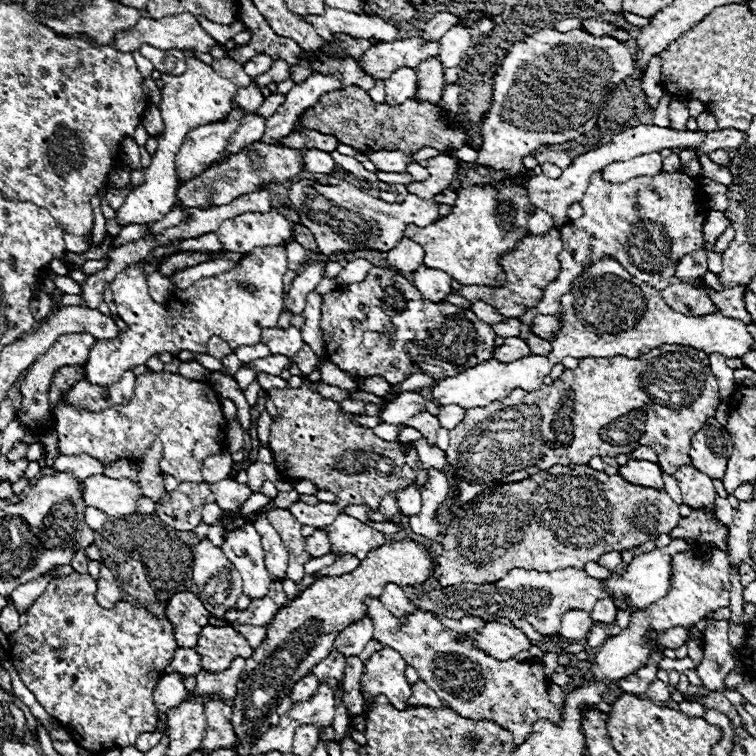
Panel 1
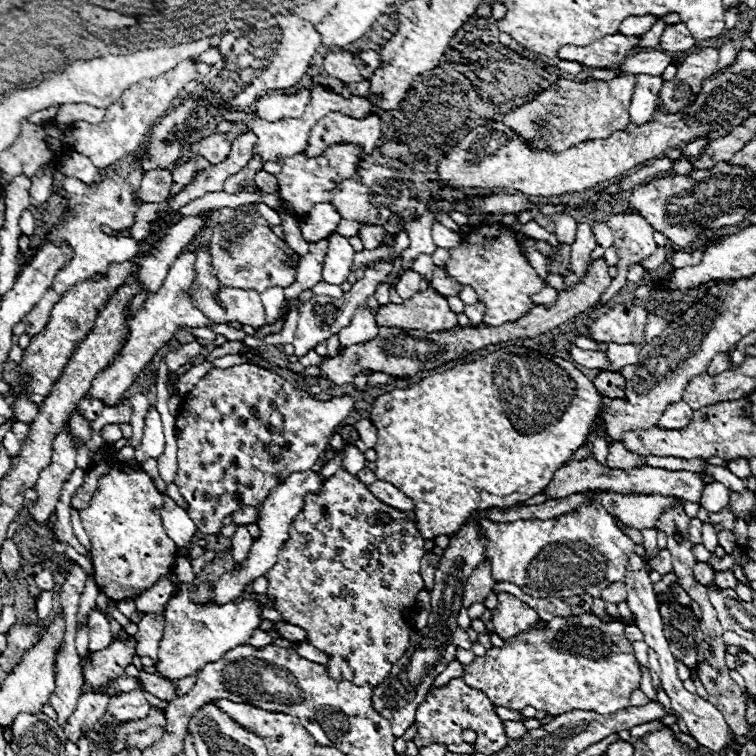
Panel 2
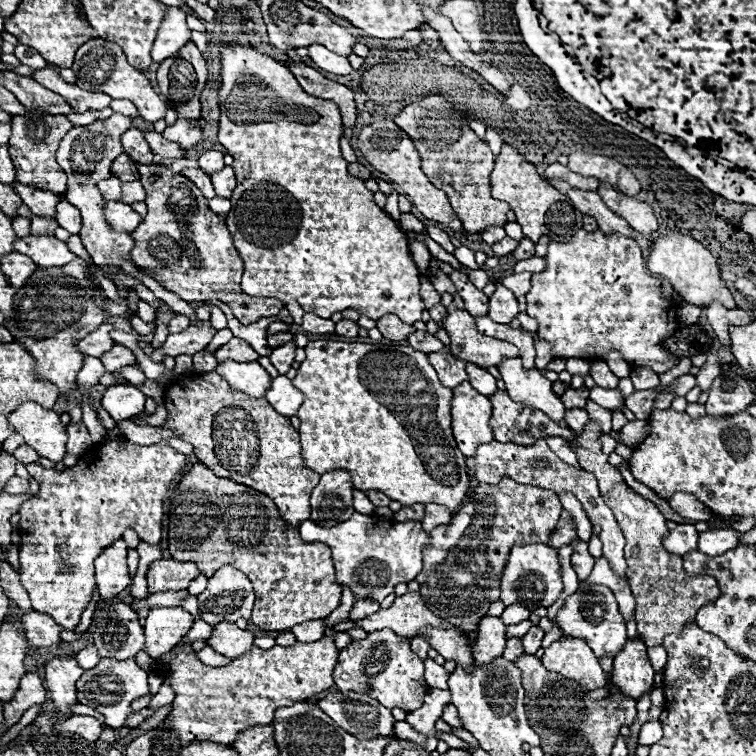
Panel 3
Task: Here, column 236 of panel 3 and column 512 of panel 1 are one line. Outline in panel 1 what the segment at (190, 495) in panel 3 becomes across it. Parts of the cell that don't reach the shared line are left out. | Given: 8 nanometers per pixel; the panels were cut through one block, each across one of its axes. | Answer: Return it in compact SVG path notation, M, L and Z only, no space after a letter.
M570 466L570 468L548 468L530 476L522 482L498 484L476 496L458 516L448 520L444 536L448 536L452 546L448 552L438 556L442 568L440 586L458 586L462 582L492 584L498 582L512 568L554 572L562 568L582 570L586 562L598 562L606 552L628 550L648 540L656 540L662 532L672 532L680 522L678 504L666 494L644 486L634 486L622 476L608 476L590 466Z

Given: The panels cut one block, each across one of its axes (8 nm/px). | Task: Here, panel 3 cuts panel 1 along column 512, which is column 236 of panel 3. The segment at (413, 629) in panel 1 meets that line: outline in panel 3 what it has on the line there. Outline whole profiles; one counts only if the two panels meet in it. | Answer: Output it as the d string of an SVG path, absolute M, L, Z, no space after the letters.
M324 636L316 642L272 646L270 650L254 646L250 652L222 668L202 664L192 646L186 644L182 648L172 648L158 659L152 659L142 648L136 656L136 664L144 668L148 675L160 665L162 678L170 678L170 686L176 692L172 702L174 710L164 718L162 728L176 732L184 744L196 740L232 744L244 728L270 726L278 708L306 702L308 698L332 688L332 668L336 666L336 656L338 650L332 638Z

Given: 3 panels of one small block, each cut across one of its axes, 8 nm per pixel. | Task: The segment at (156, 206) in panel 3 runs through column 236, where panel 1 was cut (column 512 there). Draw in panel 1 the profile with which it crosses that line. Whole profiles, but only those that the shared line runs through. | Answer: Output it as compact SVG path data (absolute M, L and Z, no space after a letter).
M550 230L546 236L534 236L528 234L522 242L516 244L516 248L500 258L500 266L506 272L506 288L516 292L522 298L532 298L532 300L542 300L544 288L558 276L560 272L560 262L558 262L558 252L562 250L562 240L558 230Z

